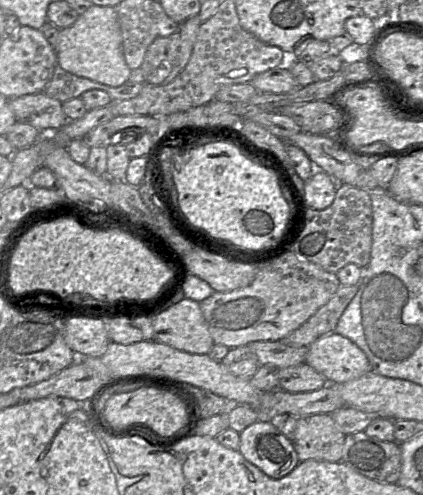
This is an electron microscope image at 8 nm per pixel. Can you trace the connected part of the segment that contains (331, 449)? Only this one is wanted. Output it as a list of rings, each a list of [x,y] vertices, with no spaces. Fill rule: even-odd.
[[[316,414],[297,419],[292,443],[301,462],[306,460],[340,462],[345,436],[331,414]]]

